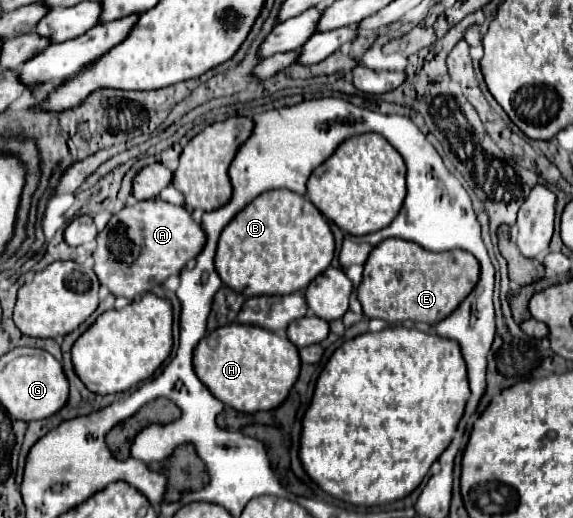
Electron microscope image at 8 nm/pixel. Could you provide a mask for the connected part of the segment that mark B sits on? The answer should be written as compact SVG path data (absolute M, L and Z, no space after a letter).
M270 190L250 202L220 234L216 270L226 286L250 296L290 294L304 290L334 258L334 236L328 220L302 194Z

